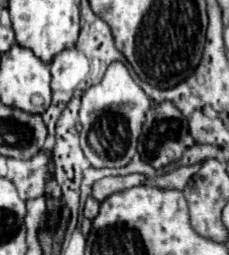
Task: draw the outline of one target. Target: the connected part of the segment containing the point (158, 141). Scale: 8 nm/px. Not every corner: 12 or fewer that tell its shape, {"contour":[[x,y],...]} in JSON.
{"contour":[[172,102],[148,110],[138,154],[156,170],[180,160],[188,120]]}

